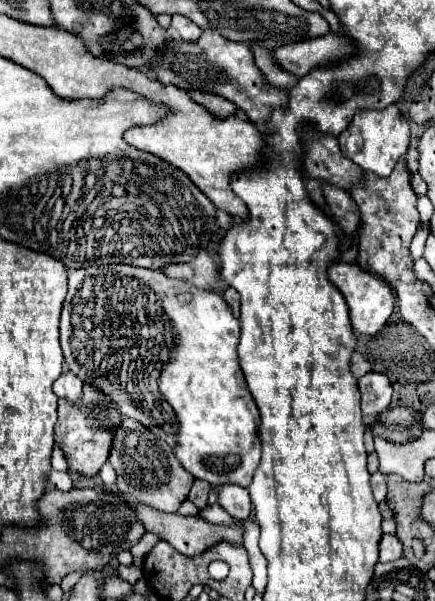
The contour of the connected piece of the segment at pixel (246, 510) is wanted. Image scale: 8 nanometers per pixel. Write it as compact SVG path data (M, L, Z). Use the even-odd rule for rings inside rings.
M237 485L219 487L217 503L237 521L245 521L251 515L251 497L245 487L237 487Z

